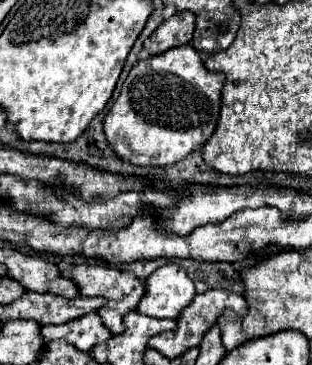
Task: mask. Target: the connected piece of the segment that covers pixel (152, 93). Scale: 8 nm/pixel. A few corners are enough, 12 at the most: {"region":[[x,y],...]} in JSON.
{"region":[[190,44],[138,60],[104,118],[170,166],[216,130],[222,74]]}

